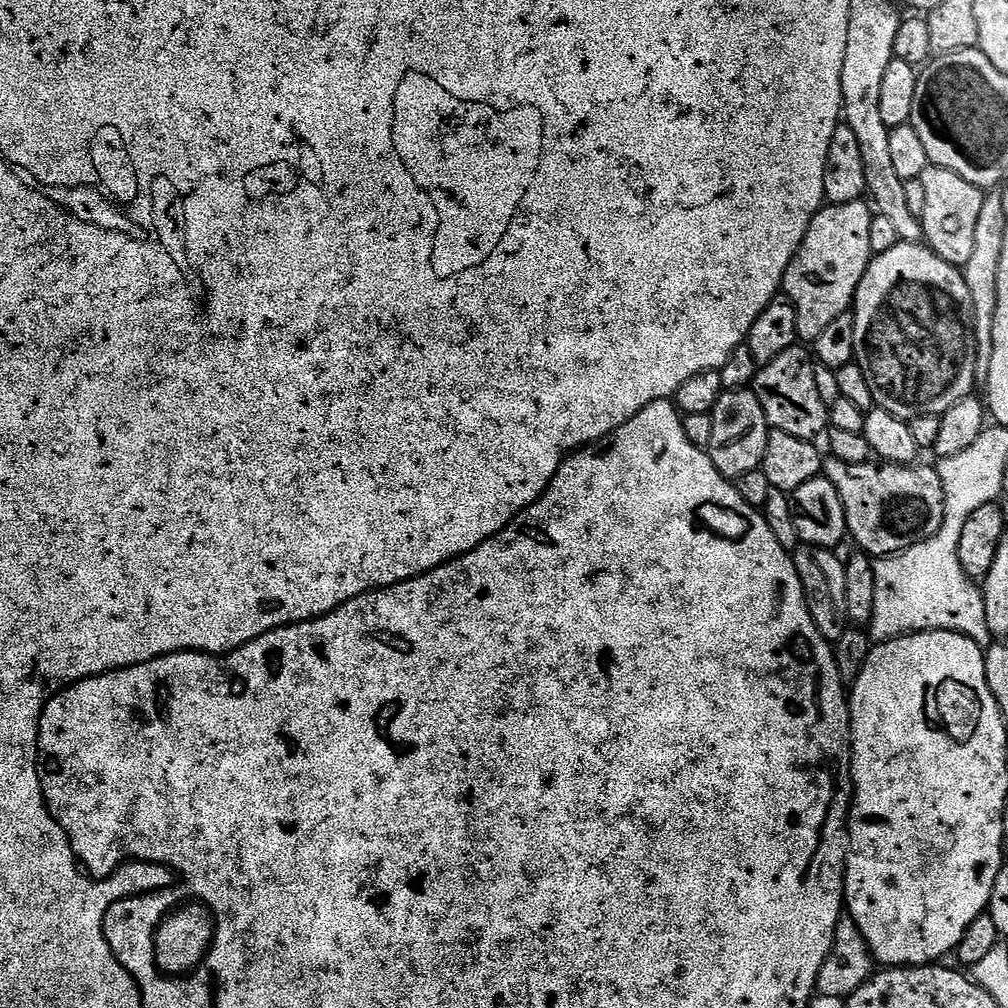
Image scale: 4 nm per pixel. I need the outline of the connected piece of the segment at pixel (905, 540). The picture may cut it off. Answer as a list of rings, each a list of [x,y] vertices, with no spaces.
[[[835,458],[823,461],[823,475],[834,482],[834,490],[838,490],[838,498],[842,498],[842,506],[848,523],[848,536],[856,539],[856,544],[872,558],[897,556],[910,546],[920,544],[938,534],[944,521],[944,491],[939,471],[935,467],[920,468],[906,464],[885,464],[883,462],[867,462],[851,465]]]

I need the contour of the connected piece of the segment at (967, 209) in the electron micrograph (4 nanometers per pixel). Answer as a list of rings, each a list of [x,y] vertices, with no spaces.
[[[929,166],[919,179],[926,193],[926,207],[919,216],[924,228],[923,243],[938,254],[938,258],[963,269],[974,250],[974,234],[986,195],[985,189],[966,182],[966,178],[954,174],[954,170],[935,166]]]

